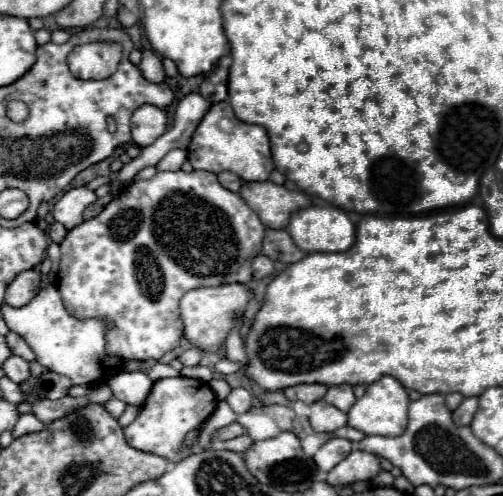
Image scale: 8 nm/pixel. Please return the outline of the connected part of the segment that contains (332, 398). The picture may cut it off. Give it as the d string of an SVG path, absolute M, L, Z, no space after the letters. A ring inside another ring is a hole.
M344 384L344 386L330 386L324 396L324 402L340 408L342 412L348 412L352 408L352 404L356 402L356 398L354 398L352 386Z

